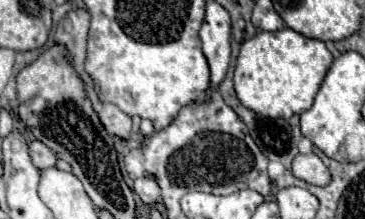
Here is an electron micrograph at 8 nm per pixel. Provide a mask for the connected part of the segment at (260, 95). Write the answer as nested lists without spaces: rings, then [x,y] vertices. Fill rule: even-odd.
[[[291,28],[257,32],[245,40],[235,66],[235,92],[239,102],[265,118],[291,118],[313,106],[313,98],[333,62],[325,42],[311,40]]]

